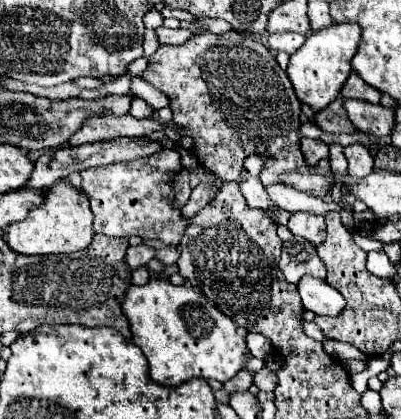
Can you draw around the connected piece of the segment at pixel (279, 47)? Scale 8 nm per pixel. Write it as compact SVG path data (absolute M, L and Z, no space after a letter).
M276 33L276 35L270 35L268 45L274 51L286 51L292 55L304 45L304 41L306 41L306 37L296 35L296 33Z

